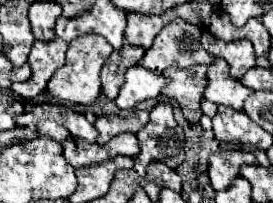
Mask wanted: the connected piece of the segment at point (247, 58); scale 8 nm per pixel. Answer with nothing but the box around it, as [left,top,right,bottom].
[201,31,255,79]

